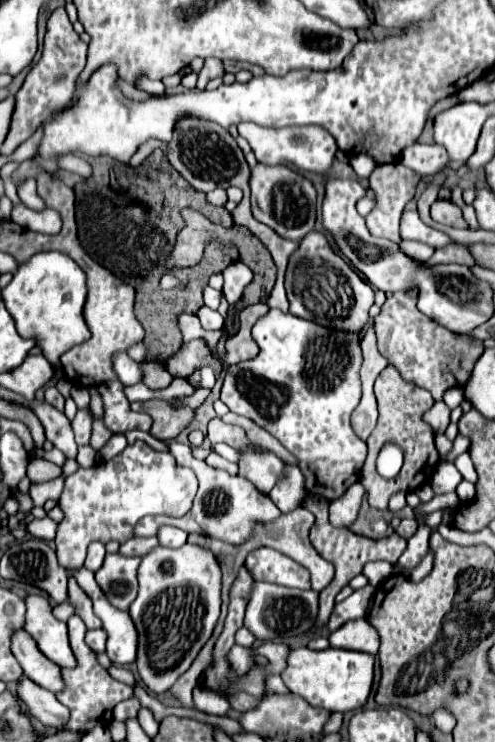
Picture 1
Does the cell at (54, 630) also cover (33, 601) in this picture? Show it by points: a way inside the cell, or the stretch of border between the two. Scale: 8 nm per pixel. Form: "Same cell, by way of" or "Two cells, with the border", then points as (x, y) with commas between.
Same cell, by way of (42, 617)

